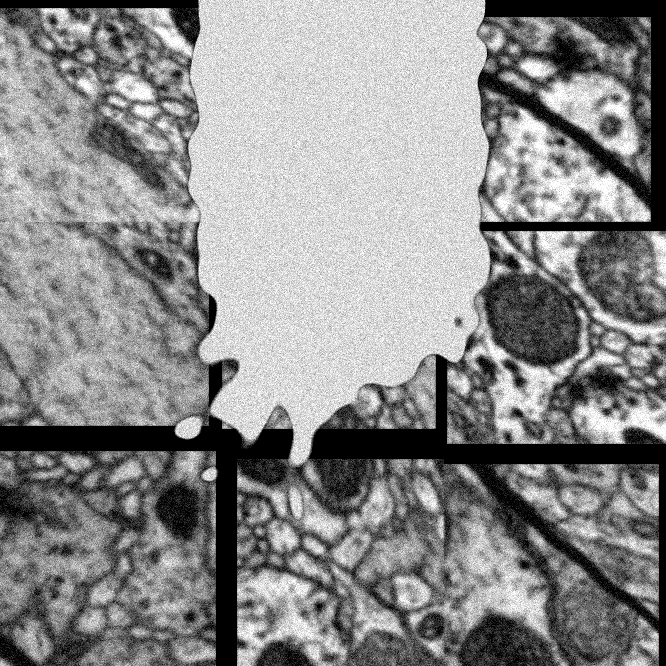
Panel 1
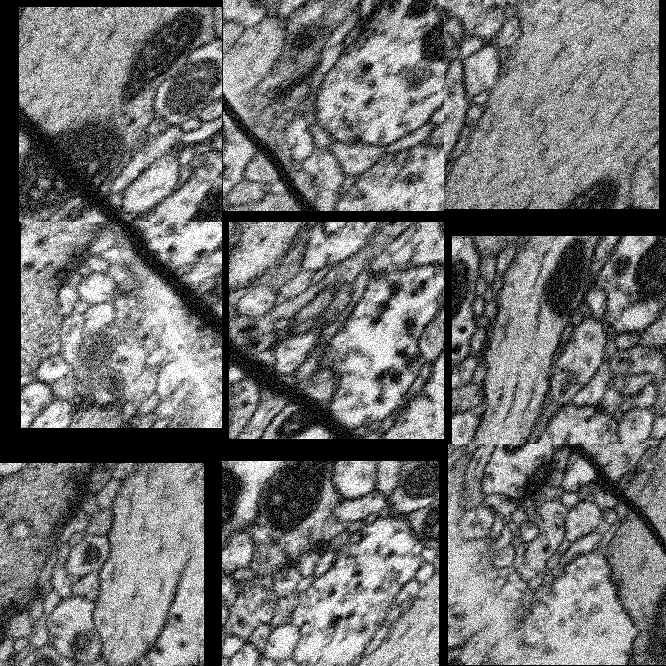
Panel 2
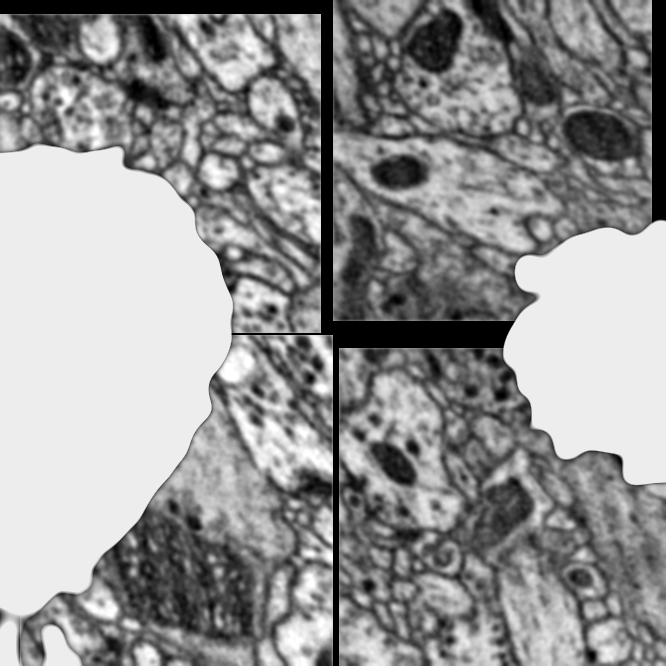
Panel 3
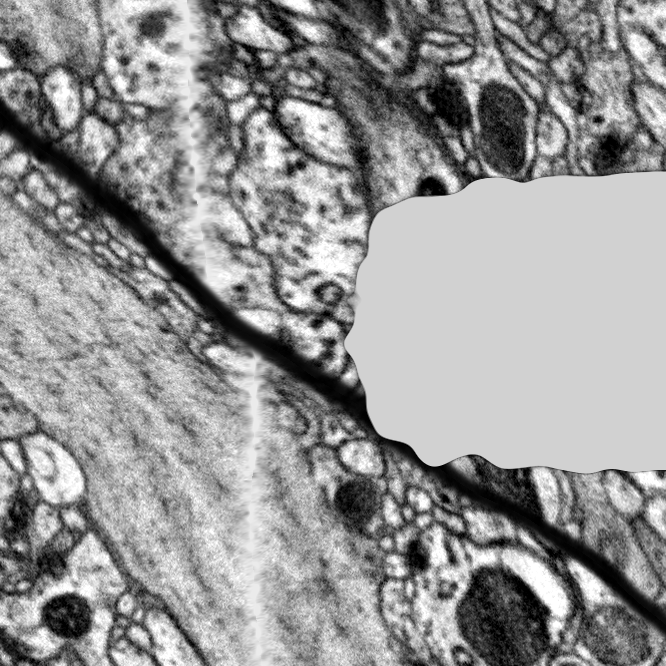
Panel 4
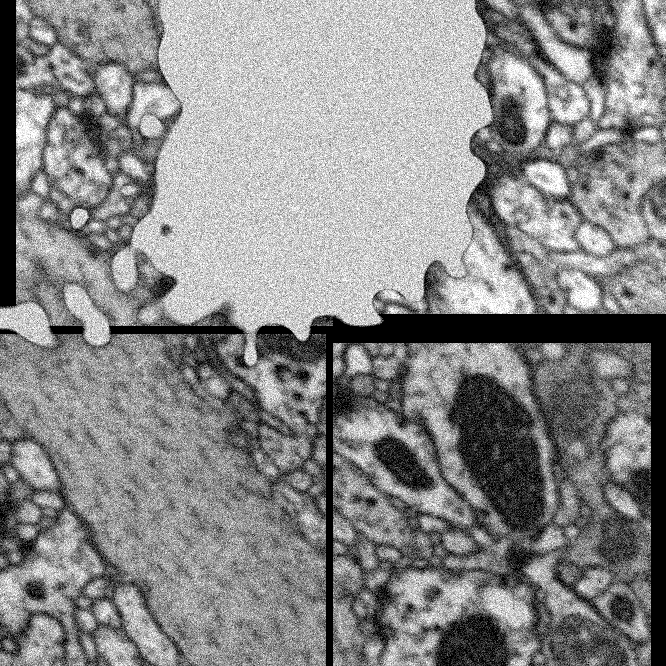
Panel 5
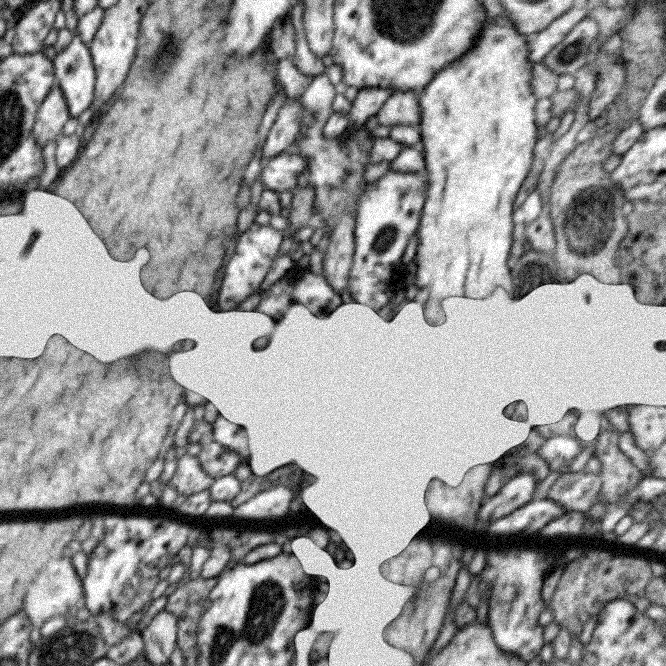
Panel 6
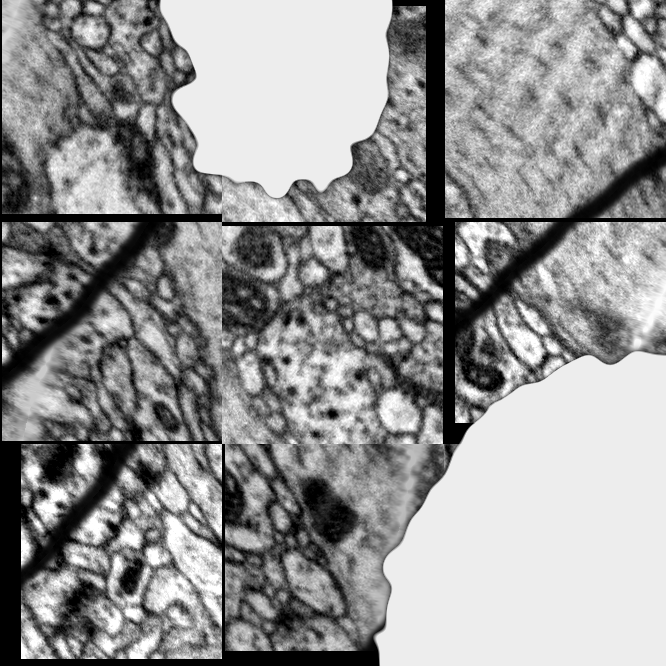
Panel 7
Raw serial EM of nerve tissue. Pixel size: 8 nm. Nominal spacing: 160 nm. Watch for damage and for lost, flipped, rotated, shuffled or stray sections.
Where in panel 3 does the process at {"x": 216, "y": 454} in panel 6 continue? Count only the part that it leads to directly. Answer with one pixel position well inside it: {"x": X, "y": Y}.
{"x": 254, "y": 265}

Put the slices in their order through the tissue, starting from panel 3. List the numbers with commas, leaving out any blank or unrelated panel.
3, 2, 7, 6, 4, 5, 1

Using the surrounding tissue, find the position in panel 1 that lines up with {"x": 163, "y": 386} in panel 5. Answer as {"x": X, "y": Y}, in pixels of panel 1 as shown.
{"x": 180, "y": 350}

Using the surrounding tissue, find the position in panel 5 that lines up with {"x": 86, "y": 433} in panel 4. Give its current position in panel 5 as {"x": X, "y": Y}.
{"x": 66, "y": 445}

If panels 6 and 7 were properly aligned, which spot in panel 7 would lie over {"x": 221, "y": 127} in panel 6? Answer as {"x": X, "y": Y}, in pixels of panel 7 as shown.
{"x": 47, "y": 91}

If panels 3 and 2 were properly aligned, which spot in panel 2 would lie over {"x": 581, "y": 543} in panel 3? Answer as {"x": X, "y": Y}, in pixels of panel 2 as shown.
{"x": 97, "y": 523}

